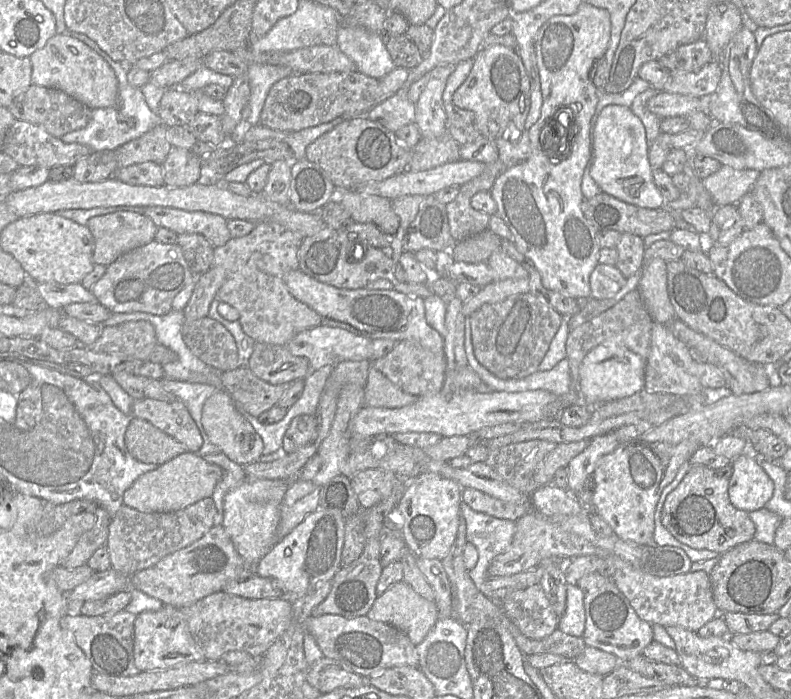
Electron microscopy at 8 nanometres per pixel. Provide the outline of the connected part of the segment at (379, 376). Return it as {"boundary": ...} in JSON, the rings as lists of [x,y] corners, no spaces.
{"boundary":[[[372,367],[365,384],[364,405],[383,408],[401,408],[414,403],[418,397],[407,394],[384,374]]]}

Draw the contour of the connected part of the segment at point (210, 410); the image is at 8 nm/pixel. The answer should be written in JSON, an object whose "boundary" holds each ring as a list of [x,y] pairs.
{"boundary":[[[216,390],[204,403],[201,422],[209,440],[231,461],[245,466],[256,462],[263,455],[263,441],[252,425],[237,410],[230,395],[224,390]]]}

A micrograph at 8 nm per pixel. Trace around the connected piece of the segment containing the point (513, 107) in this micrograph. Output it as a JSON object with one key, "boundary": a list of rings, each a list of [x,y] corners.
{"boundary":[[[502,45],[481,48],[473,58],[473,67],[461,86],[454,92],[452,103],[475,114],[474,126],[479,133],[495,141],[498,138],[517,140],[522,135],[530,108],[530,80],[515,49]]]}

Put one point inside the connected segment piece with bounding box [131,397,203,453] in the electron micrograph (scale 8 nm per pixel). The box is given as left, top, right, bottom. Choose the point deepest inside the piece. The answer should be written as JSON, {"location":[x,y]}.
{"location":[173,418]}

